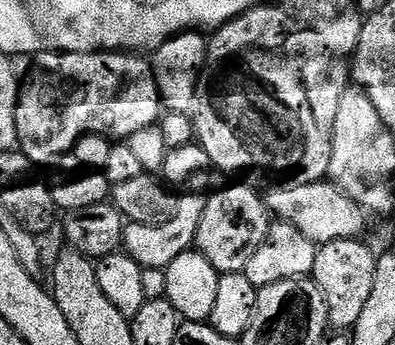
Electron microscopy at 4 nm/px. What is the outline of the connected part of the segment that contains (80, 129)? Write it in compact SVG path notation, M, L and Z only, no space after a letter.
M45 52L35 59L32 70L22 82L20 96L16 99L16 145L19 153L25 154L29 162L37 167L47 167L64 155L71 154L76 141L82 136L101 134L109 140L126 140L134 136L134 132L142 132L142 128L157 125L161 117L158 84L147 57L136 52Z

